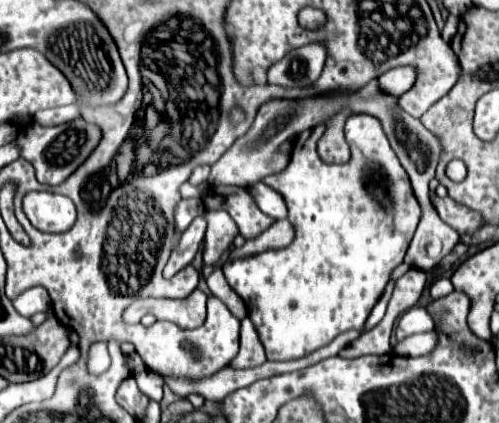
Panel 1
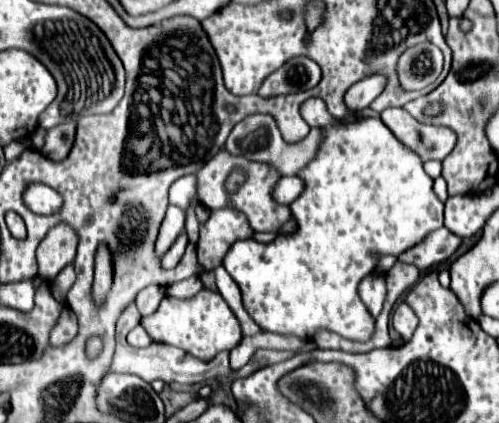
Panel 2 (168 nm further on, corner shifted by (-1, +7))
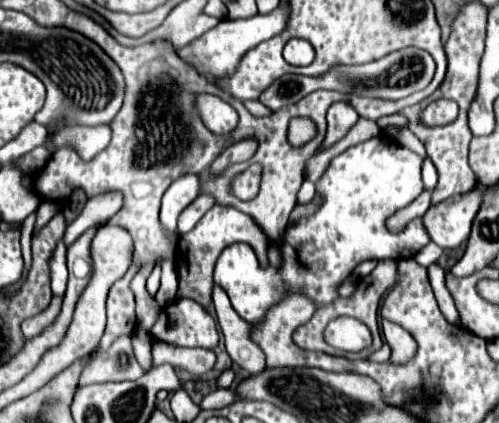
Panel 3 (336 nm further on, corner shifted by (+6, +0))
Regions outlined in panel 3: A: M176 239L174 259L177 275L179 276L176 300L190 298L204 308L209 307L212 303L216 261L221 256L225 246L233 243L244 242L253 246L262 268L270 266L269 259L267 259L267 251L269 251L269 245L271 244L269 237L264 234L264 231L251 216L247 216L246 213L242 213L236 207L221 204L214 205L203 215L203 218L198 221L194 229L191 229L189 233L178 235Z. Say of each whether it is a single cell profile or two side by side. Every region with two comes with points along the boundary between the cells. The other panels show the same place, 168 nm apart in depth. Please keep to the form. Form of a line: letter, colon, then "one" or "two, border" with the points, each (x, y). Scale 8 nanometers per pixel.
A: one

